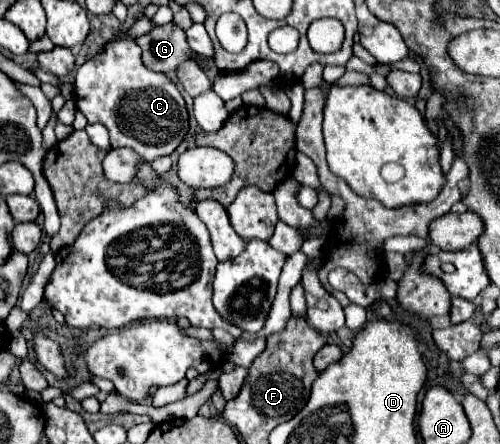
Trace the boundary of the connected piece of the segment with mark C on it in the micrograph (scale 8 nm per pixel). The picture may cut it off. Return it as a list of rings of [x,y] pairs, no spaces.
[[[133,39],[111,41],[101,55],[77,69],[75,105],[89,123],[101,123],[109,129],[113,147],[129,147],[145,161],[171,155],[189,129],[185,99],[177,85],[165,73],[145,69],[141,49]]]

